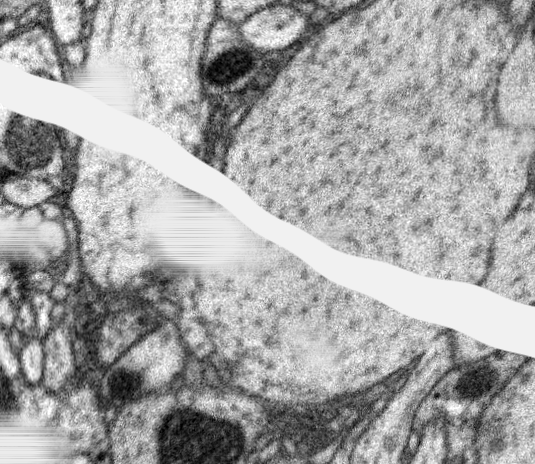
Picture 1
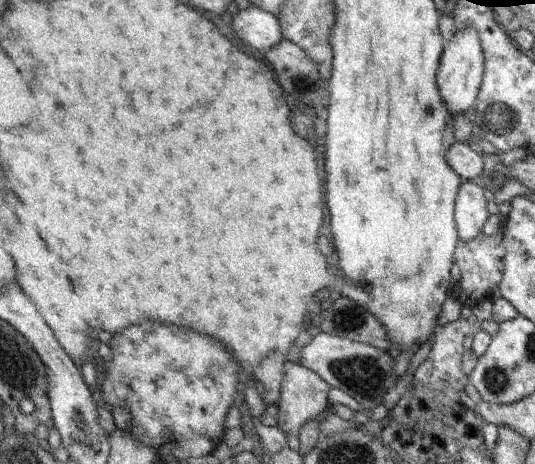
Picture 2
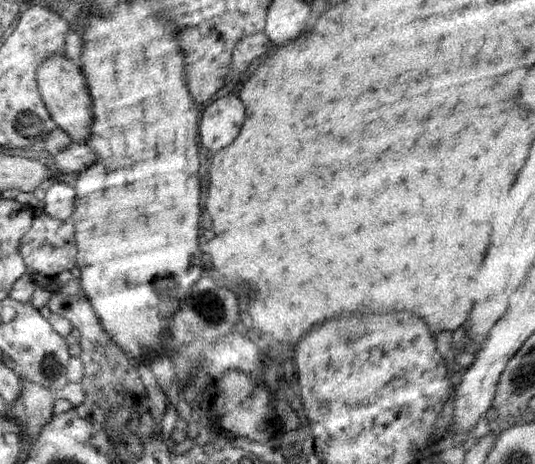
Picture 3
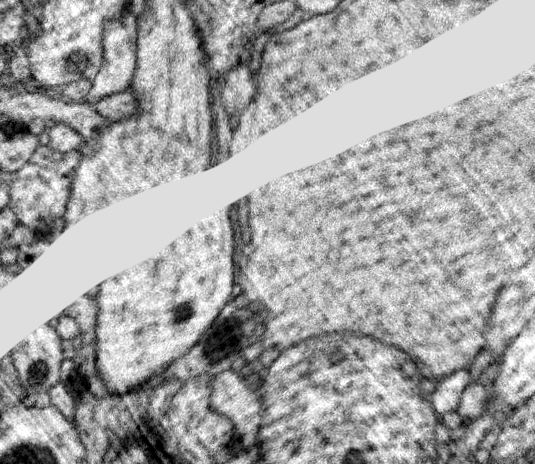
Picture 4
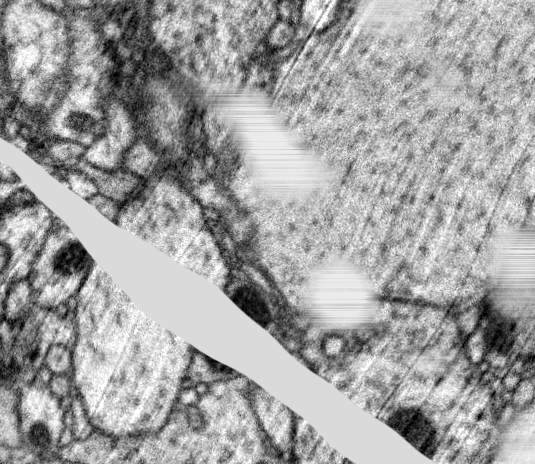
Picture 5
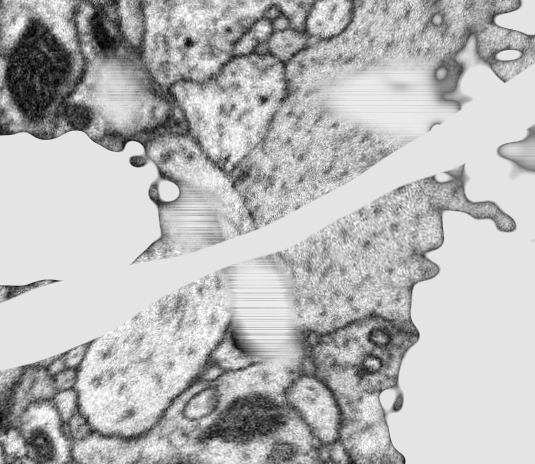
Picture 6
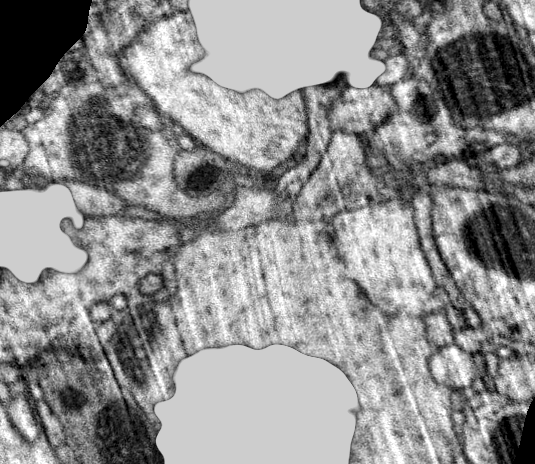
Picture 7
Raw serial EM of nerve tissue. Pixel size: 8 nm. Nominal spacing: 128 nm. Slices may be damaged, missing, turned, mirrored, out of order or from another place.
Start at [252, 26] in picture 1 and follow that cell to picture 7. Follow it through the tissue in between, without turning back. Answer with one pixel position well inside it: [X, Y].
[451, 366]

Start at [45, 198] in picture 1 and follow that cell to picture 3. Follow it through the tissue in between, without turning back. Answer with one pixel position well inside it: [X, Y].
[79, 157]

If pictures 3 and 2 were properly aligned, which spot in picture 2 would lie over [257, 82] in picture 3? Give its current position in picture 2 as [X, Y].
[270, 85]

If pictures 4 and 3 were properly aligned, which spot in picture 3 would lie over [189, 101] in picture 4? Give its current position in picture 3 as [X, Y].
[168, 141]

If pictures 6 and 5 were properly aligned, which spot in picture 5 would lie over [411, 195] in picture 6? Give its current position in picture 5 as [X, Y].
[413, 169]

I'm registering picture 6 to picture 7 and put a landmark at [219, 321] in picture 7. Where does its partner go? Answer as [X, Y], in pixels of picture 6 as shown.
[380, 252]

